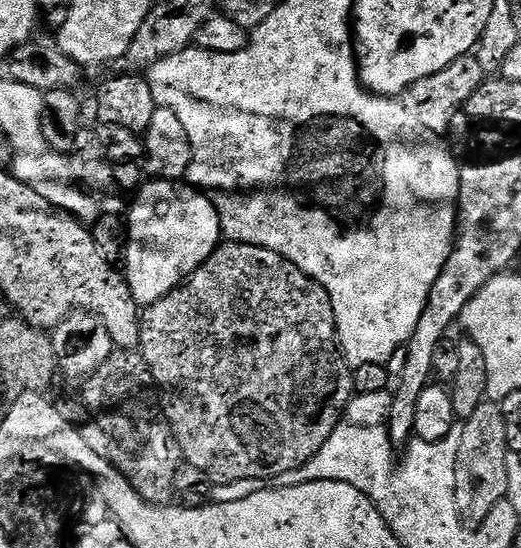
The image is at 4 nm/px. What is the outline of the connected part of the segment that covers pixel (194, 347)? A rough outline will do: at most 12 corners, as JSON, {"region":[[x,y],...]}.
{"region":[[225,240],[143,310],[183,460],[268,483],[354,395],[328,292]]}

